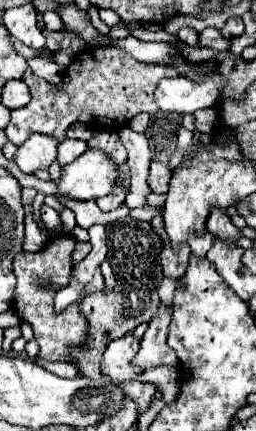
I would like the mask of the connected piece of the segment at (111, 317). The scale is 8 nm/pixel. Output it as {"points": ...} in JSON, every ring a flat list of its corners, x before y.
{"points":[[130,216,122,220,114,220,106,224,106,244,108,244,108,262,112,264,114,276,118,280,116,288,110,294,96,292,82,300,82,316,86,318,90,330,86,334,86,350,82,354,74,354,74,364,78,372,92,380,106,380,110,378,100,374,100,358,106,346,134,330,138,324,146,324,158,310,158,286,162,282,162,266,160,266,160,250,162,240,154,232,148,222,132,220]]}

